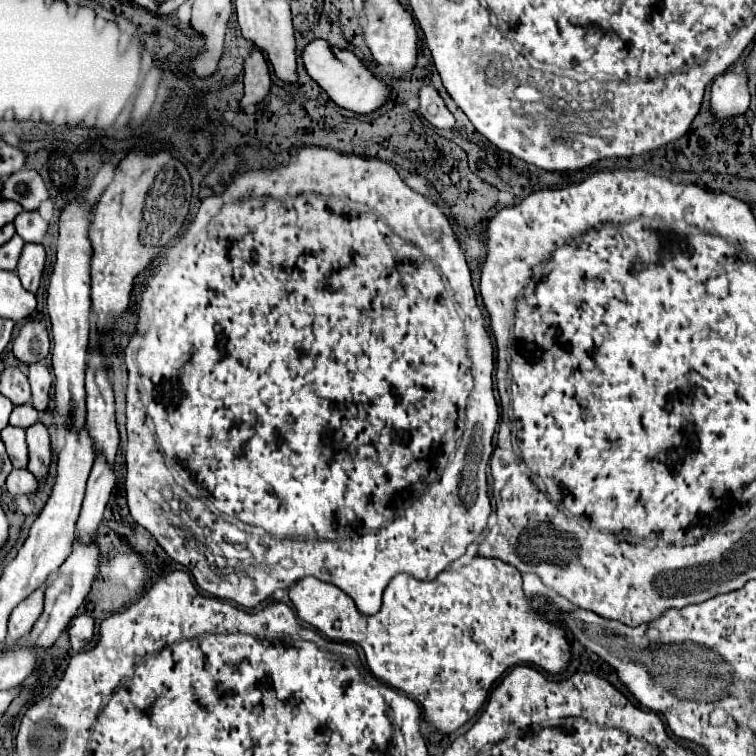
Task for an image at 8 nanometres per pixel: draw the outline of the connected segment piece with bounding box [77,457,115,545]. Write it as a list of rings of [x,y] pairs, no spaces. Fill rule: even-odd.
[[[95,457],[89,481],[87,481],[87,493],[83,499],[83,507],[81,507],[81,515],[77,521],[77,537],[79,543],[87,545],[91,543],[101,519],[103,519],[103,511],[105,505],[109,501],[111,489],[115,485],[115,473],[113,467],[107,465],[101,457]]]

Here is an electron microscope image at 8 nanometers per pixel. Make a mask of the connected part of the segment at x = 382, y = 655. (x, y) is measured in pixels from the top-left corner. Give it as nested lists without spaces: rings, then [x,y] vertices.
[[[477,555],[459,571],[443,571],[433,581],[417,581],[411,575],[397,575],[385,589],[379,613],[369,617],[357,611],[353,599],[339,591],[337,585],[319,579],[299,579],[299,583],[289,587],[289,597],[299,619],[307,621],[329,639],[361,645],[371,673],[413,697],[423,707],[425,719],[441,733],[451,733],[467,723],[485,705],[489,691],[509,667],[531,663],[549,673],[561,673],[571,659],[563,629],[533,609],[523,593],[521,573],[497,557]]]

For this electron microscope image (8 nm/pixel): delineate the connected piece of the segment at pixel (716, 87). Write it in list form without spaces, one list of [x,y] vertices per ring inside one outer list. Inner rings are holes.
[[[727,71],[713,81],[711,87],[711,115],[713,121],[727,121],[731,117],[743,115],[749,107],[747,75]]]

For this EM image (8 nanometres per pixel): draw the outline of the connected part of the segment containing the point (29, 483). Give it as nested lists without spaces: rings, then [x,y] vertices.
[[[13,469],[7,477],[7,491],[11,495],[19,495],[19,493],[33,493],[37,489],[37,479],[35,475],[31,475],[31,471],[27,469]]]

